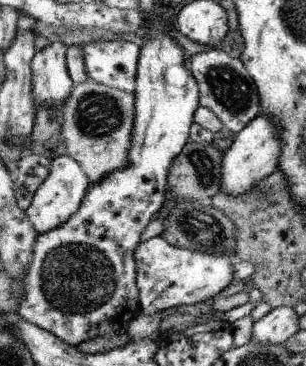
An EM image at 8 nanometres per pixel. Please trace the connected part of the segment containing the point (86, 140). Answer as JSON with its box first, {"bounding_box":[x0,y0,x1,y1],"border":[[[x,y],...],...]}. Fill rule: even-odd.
{"bounding_box":[61,77,136,183],"border":[[[89,77],[84,83],[73,86],[72,95],[61,105],[61,114],[65,153],[81,164],[92,183],[128,165],[136,116],[133,93],[105,86]]]}

